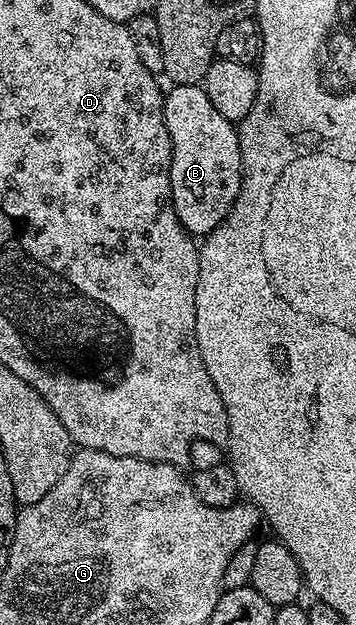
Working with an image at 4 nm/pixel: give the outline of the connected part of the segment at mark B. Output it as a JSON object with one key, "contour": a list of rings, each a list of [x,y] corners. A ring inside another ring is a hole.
{"contour":[[[173,85],[164,94],[165,122],[171,135],[173,206],[188,233],[215,231],[231,211],[241,190],[238,126],[223,119],[201,85]]]}

